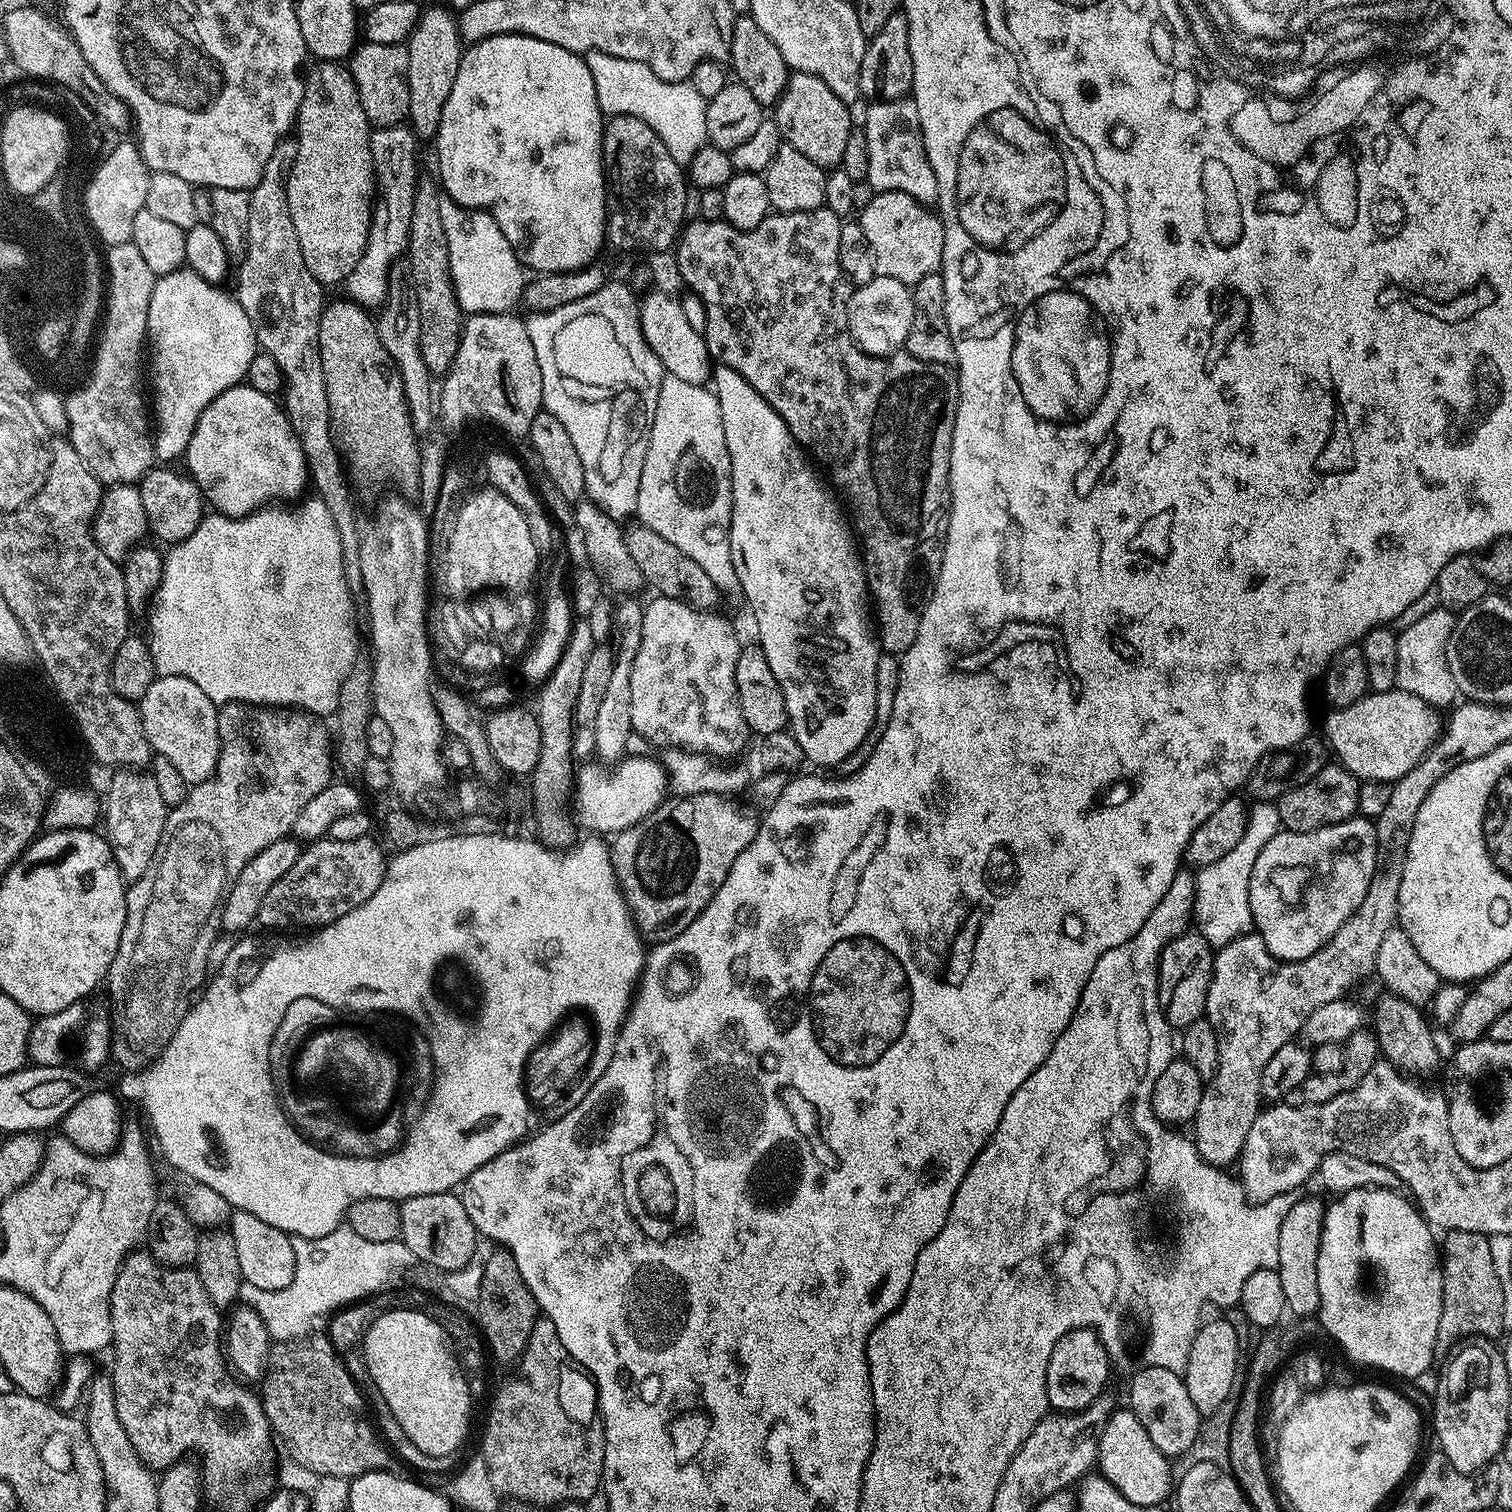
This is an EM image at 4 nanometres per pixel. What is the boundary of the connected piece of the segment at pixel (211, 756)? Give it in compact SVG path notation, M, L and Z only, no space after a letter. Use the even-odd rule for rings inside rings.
M157 675L146 694L138 701L142 730L146 730L153 753L170 758L170 763L182 774L188 785L200 784L216 774L220 757L218 734L218 705L190 678Z

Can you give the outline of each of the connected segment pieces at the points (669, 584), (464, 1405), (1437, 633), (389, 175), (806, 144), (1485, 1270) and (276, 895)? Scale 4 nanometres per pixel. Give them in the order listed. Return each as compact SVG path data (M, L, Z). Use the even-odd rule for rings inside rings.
M639 522L633 524L632 529L625 531L624 540L630 559L644 576L645 585L649 589L652 587L653 593L681 600L691 608L715 609L715 604L722 600L722 594L714 586L714 582L710 582L710 574L706 574L706 570L702 570L702 566L698 566L694 558L686 558L686 554L678 550L678 546L666 542L666 538L662 538L660 534L654 534L654 530Z
M410 1309L382 1313L380 1318L372 1322L362 1343L362 1364L366 1372L368 1368L371 1387L377 1388L390 1414L398 1418L398 1426L402 1426L404 1436L410 1438L410 1442L418 1446L422 1454L452 1456L459 1450L468 1432L468 1415L472 1412L474 1399L467 1386L465 1369L462 1366L460 1369L452 1347L453 1341L438 1322Z
M1441 606L1430 610L1430 614L1418 618L1418 622L1413 622L1411 626L1399 629L1396 637L1398 642L1396 688L1422 698L1437 710L1443 709L1443 704L1451 705L1458 696L1454 674L1450 674L1450 662L1446 662L1446 646L1450 642L1450 634L1455 625L1456 616Z
M411 127L376 128L369 135L372 169L376 172L372 225L368 228L366 250L358 266L349 274L347 299L361 304L366 310L379 309L388 293L388 275L396 260L405 255L410 234L410 214L413 213L414 194L418 179L416 172L416 144L418 137Z
M792 72L786 90L781 94L780 101L774 105L774 112L776 112L774 119L783 143L794 146L794 150L800 151L801 154L806 154L806 158L810 158L810 162L814 162L820 168L832 170L842 162L846 142L854 130L852 111L849 105L842 102L842 98L838 98L838 94L834 94L834 90L830 90L830 86L826 86L826 82L822 82L822 78L814 78L814 74L805 72Z
M1448 1232L1442 1240L1442 1318L1438 1318L1436 1356L1447 1357L1454 1345L1470 1336L1496 1338L1506 1328L1502 1310L1502 1282L1494 1270L1490 1242L1481 1232Z
M372 836L354 838L354 842L338 842L327 838L311 841L301 851L298 862L294 862L294 866L290 866L290 870L286 870L286 874L282 874L282 878L278 878L274 886L270 886L270 890L266 890L266 898L262 898L262 906L256 915L258 924L264 927L261 929L308 928L304 930L315 930L325 928L330 922L342 918L342 914L350 914L350 910L362 906L362 902L369 900L374 890L382 886L388 871L388 860L386 855L384 856L385 849L379 843L376 845L374 841Z

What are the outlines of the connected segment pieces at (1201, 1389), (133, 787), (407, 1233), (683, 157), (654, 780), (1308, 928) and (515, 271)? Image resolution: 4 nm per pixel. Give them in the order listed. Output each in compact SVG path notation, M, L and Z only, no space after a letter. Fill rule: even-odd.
M1212 1320L1201 1323L1196 1332L1194 1342L1190 1346L1190 1354L1183 1372L1184 1385L1190 1394L1190 1402L1199 1410L1201 1417L1208 1418L1211 1412L1216 1412L1228 1400L1238 1384L1236 1367L1240 1364L1240 1336L1236 1328L1228 1320Z
M120 770L113 776L116 777L108 788L108 800L106 796L102 804L102 828L104 824L103 831L121 874L125 881L131 882L146 874L158 850L158 842L162 838L170 809L166 802L162 802L158 782L154 782L154 778L147 771Z
M455 1191L438 1194L422 1194L409 1200L399 1201L400 1239L408 1247L409 1253L432 1268L441 1268L441 1273L457 1272L477 1255L476 1227L466 1214L459 1195Z
M601 52L587 53L584 61L590 70L590 78L594 78L598 106L605 117L642 118L642 122L646 122L646 126L650 126L650 130L662 138L662 146L670 150L670 158L682 166L691 164L694 154L698 154L698 150L702 150L708 143L708 101L702 98L702 94L698 94L698 90L694 90L688 80L666 82L642 62L630 62L630 58L614 58Z
M625 755L611 766L600 762L588 764L575 773L570 812L581 829L589 828L587 831L592 834L621 832L634 826L634 822L642 822L669 795L668 772L659 759L632 755Z
M1359 814L1353 816L1350 820L1343 820L1318 830L1310 830L1309 832L1281 830L1278 834L1274 834L1274 838L1270 838L1270 842L1266 842L1266 846L1262 846L1262 854L1258 854L1258 858L1254 862L1254 871L1250 874L1250 914L1252 915L1252 922L1255 931L1262 938L1262 942L1266 942L1266 948L1270 950L1270 954L1274 954L1280 960L1305 960L1310 958L1310 954L1314 954L1322 946L1326 946L1326 942L1330 942L1330 938L1334 938L1334 934L1338 934L1342 922L1346 922L1346 918L1350 918L1350 914L1354 914L1354 910L1358 910L1358 906L1362 906L1362 898L1366 898L1366 890L1370 890L1370 878L1374 878L1377 858L1376 825L1371 819Z
M447 198L441 199L440 206L449 247L453 290L460 311L464 314L512 312L524 295L526 269L510 242L506 242L502 226L498 226L488 210L464 208Z

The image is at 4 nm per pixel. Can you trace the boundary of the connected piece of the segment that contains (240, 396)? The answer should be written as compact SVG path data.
M241 382L235 388L226 390L204 407L204 413L198 418L194 434L190 438L190 446L186 453L187 471L195 480L204 499L212 504L221 516L248 516L269 502L292 502L309 483L308 463L302 454L300 439L288 421L287 411L276 404L271 395L249 388Z

